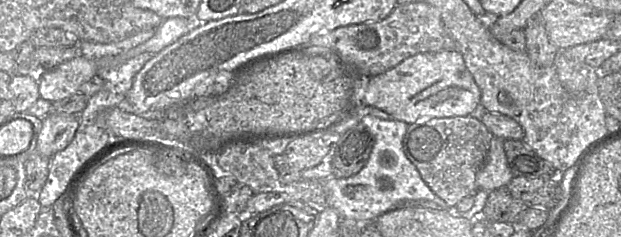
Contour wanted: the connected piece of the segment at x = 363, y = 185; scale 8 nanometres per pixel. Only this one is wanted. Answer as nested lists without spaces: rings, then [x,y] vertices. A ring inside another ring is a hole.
[[[362,114],[360,121],[374,137],[374,146],[366,165],[355,175],[347,178],[317,179],[322,182],[326,194],[326,206],[335,209],[340,219],[375,221],[380,215],[401,207],[411,206],[409,202],[429,200],[453,216],[469,220],[480,218],[490,191],[478,189],[474,195],[473,207],[460,212],[438,197],[422,179],[416,166],[407,158],[403,150],[403,137],[408,123],[398,120],[381,119],[372,114]]]

